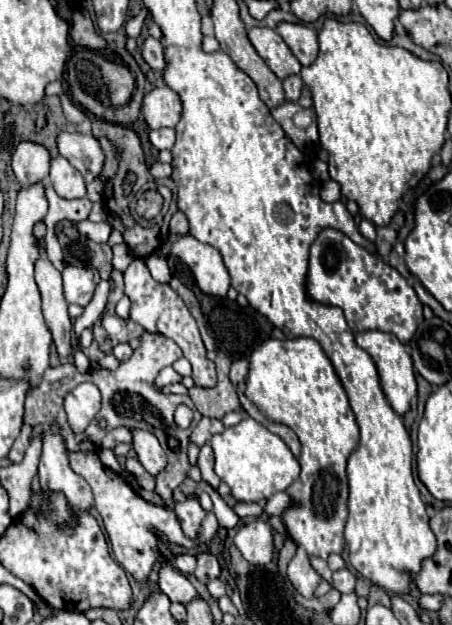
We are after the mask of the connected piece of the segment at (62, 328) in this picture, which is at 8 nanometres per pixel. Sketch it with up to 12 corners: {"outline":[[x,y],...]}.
{"outline":[[46,224],[34,226],[40,248],[36,284],[60,358],[70,356],[72,322],[60,272],[46,256]]}

